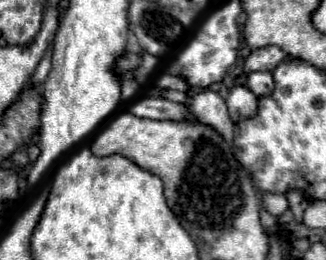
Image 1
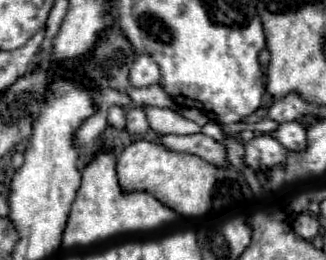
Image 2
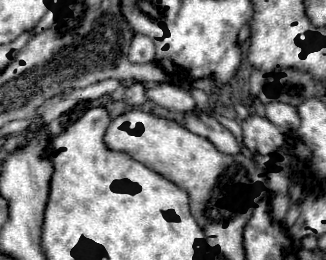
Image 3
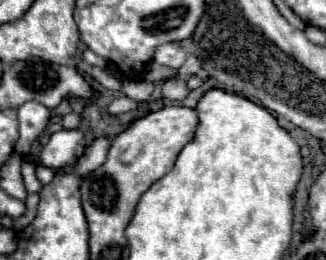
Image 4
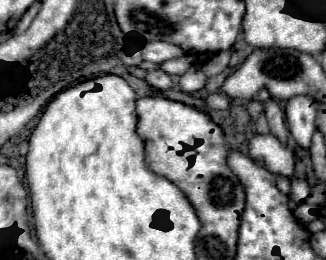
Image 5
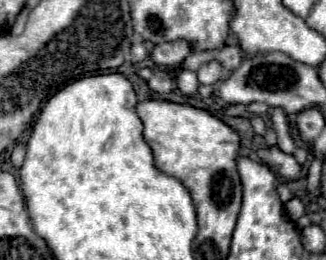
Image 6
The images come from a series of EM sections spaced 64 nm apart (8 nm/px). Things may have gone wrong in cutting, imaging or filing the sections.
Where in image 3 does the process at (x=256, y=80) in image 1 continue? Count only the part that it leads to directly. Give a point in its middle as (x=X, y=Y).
(x=283, y=115)

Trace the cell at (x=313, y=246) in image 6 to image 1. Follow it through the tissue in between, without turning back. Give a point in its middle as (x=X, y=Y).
(x=317, y=257)

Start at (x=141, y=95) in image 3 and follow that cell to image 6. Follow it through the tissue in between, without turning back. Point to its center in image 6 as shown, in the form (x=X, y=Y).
(x=162, y=83)

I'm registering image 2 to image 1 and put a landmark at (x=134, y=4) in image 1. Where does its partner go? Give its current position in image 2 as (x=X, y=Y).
(x=126, y=4)

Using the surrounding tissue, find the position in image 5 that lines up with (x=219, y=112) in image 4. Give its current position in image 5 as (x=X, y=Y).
(x=107, y=102)

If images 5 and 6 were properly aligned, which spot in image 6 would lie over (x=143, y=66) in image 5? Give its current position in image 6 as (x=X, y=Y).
(x=144, y=70)

